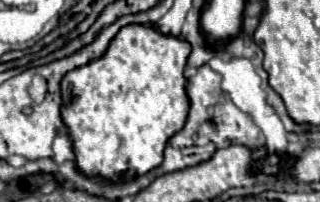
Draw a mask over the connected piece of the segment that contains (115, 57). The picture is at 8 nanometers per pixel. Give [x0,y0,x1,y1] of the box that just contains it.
[61,25,191,183]

